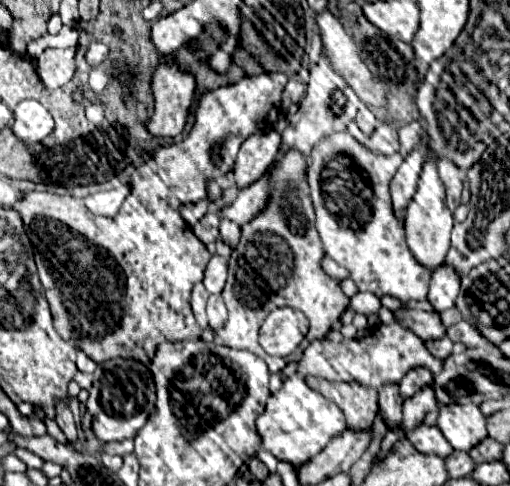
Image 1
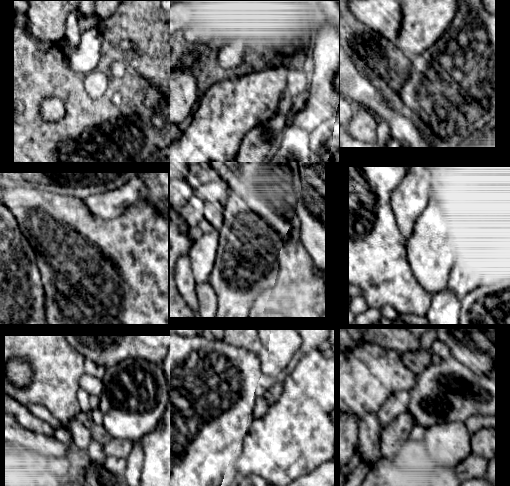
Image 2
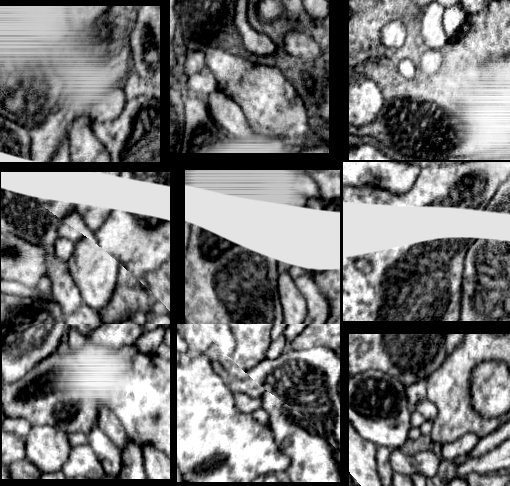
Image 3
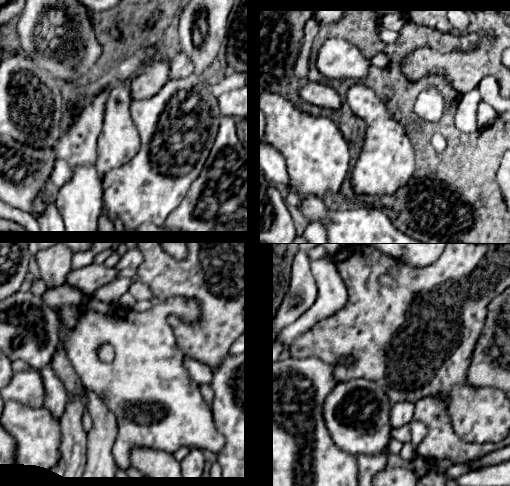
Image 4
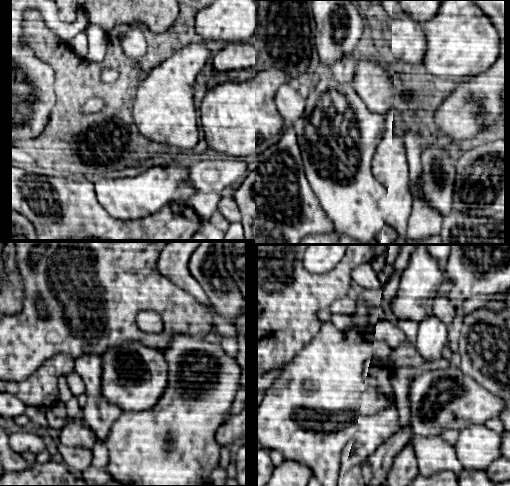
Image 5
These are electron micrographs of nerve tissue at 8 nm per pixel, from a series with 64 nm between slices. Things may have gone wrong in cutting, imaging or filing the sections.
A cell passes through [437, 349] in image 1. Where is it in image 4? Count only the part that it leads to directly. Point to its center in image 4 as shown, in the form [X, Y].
[55, 297]

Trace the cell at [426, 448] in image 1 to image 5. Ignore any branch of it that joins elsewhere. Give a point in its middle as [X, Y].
[434, 455]

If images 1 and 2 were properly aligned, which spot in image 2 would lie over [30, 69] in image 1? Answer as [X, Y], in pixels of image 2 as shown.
[47, 59]

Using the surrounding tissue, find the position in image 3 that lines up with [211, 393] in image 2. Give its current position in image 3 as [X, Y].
[289, 395]

